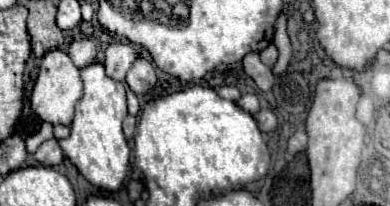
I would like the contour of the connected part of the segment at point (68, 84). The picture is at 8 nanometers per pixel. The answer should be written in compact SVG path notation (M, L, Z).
M51 50L43 56L43 62L39 66L39 76L33 84L33 92L31 92L31 108L33 112L49 122L49 124L63 124L69 126L73 120L73 110L77 100L83 94L83 84L81 84L81 76L79 76L79 68L71 62L71 58L67 56L67 52L63 50Z

